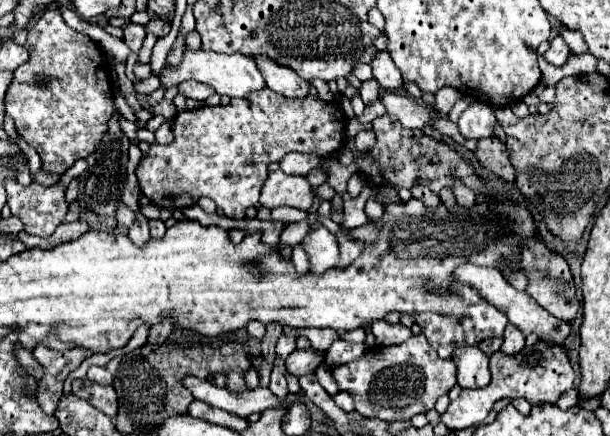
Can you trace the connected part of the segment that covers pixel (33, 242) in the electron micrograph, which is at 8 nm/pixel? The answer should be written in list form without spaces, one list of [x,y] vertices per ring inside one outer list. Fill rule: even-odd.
[[[75,220],[75,222],[65,222],[61,224],[53,236],[41,240],[41,238],[33,238],[33,236],[27,236],[27,234],[19,234],[17,238],[25,242],[25,246],[29,248],[55,248],[57,244],[63,244],[63,242],[71,242],[71,240],[77,240],[79,236],[83,236],[85,232],[89,230],[89,224],[85,220]]]

